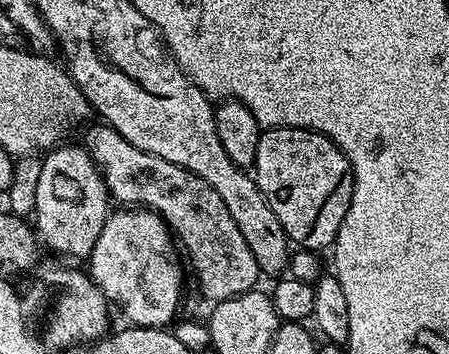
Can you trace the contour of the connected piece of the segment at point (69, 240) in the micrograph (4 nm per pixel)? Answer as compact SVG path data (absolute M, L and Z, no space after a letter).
M56 145L43 158L33 224L38 241L46 249L53 250L52 253L86 259L101 234L111 210L111 202L107 185L103 183L103 176L92 160L91 153L82 145L63 145Z

